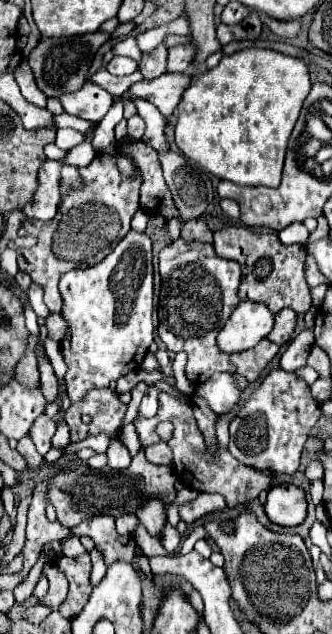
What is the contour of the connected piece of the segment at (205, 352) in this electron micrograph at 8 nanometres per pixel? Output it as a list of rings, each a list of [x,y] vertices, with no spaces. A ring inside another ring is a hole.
[[[177,239],[159,253],[161,271],[161,297],[159,297],[159,337],[169,351],[185,351],[187,365],[185,375],[191,383],[199,385],[211,375],[229,371],[243,375],[249,383],[257,381],[269,361],[277,355],[279,347],[269,339],[259,341],[259,345],[241,353],[223,353],[215,337],[219,329],[227,323],[231,311],[239,305],[237,287],[241,281],[241,267],[235,261],[217,257],[211,243],[203,241],[183,241]]]

